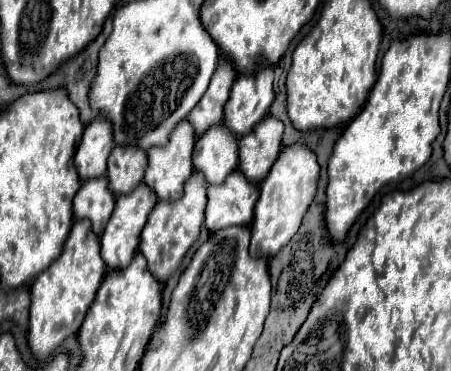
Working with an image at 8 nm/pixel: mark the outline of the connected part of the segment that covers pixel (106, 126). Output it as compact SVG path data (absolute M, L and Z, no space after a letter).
M94 119L86 125L78 151L74 155L74 163L82 181L106 175L106 159L112 147L112 123L108 123L108 119Z

